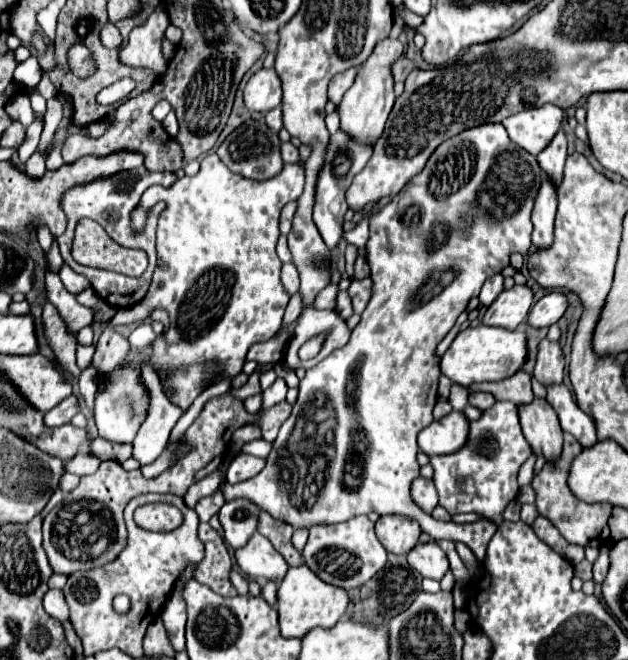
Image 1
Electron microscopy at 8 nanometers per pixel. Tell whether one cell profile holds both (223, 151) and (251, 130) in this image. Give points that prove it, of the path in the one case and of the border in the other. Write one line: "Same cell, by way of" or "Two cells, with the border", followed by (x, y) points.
Same cell, by way of (225, 144)

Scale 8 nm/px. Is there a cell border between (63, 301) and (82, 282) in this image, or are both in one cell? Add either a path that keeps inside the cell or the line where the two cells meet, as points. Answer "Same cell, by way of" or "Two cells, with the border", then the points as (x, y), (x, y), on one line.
Two cells, with the border (59, 274), (60, 279), (64, 284), (64, 287), (70, 293), (72, 293), (72, 295), (75, 296)

